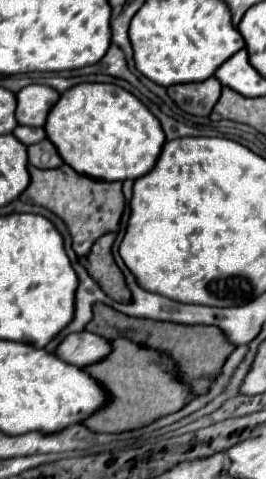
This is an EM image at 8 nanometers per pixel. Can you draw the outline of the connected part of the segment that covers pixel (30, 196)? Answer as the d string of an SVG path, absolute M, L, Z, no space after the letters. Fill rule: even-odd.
M34 165L28 167L30 171L30 185L22 193L20 201L24 203L34 203L40 207L50 209L56 213L66 225L72 235L72 247L76 255L88 255L94 241L110 231L120 229L120 217L124 213L124 193L122 193L122 183L108 183L108 181L98 181L90 179L86 175L76 173L70 169L70 165L62 165L58 169L36 169Z

